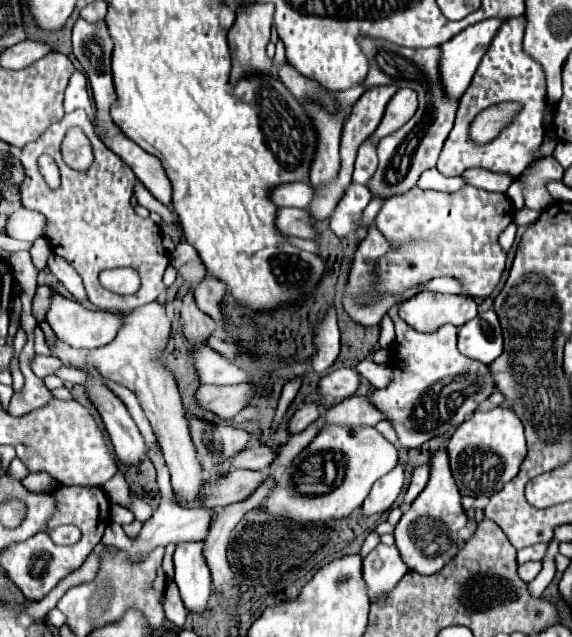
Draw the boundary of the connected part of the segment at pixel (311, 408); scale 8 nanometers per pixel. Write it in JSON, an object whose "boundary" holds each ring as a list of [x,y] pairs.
{"boundary":[[[317,401],[303,403],[303,405],[297,409],[297,413],[293,415],[293,419],[289,421],[289,431],[291,431],[291,435],[303,431],[309,423],[313,423],[313,421],[319,417],[319,413],[321,413],[321,403],[317,403]]]}

